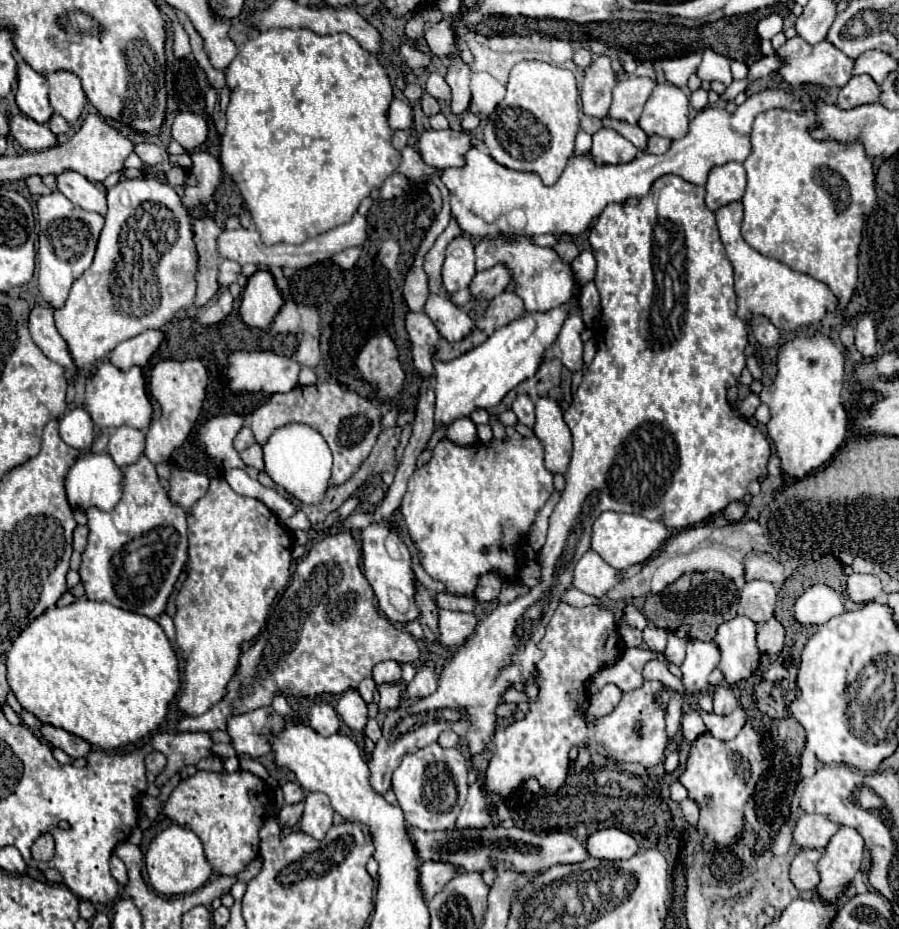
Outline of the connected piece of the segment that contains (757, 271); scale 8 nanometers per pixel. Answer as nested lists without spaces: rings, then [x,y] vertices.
[[[734,201],[716,211],[716,223],[720,231],[720,239],[726,247],[726,255],[734,267],[736,295],[738,295],[738,317],[750,321],[752,315],[766,315],[778,329],[796,331],[802,325],[818,323],[826,317],[826,313],[836,311],[834,293],[820,281],[810,275],[790,271],[784,263],[764,257],[756,249],[752,249],[740,235],[742,225],[742,203]]]

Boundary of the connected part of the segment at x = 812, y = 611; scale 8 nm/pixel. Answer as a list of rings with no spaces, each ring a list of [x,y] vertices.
[[[814,585],[796,599],[796,619],[804,625],[824,625],[832,617],[846,613],[842,593],[828,585]]]

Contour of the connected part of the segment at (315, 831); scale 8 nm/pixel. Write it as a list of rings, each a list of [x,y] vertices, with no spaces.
[[[308,793],[304,799],[304,813],[300,819],[300,829],[314,839],[324,839],[332,827],[334,809],[324,793]]]

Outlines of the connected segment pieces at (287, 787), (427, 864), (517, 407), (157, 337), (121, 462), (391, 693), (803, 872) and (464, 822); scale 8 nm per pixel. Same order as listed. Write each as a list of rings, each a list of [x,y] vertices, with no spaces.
[[[290,781],[284,783],[282,793],[284,793],[284,805],[294,805],[294,803],[300,803],[304,799],[302,787],[298,783],[290,783]]]
[[[424,861],[420,865],[420,885],[426,901],[430,901],[444,885],[458,875],[458,867],[444,861]]]
[[[520,393],[514,399],[512,411],[518,415],[518,421],[522,425],[526,425],[526,427],[532,427],[534,425],[534,401],[526,393]]]
[[[144,331],[128,341],[122,341],[108,357],[112,365],[118,365],[118,369],[130,369],[134,365],[144,367],[148,359],[154,355],[158,345],[162,343],[162,331]]]
[[[118,427],[108,441],[108,453],[114,459],[114,463],[124,469],[140,459],[144,453],[144,443],[146,437],[142,431],[132,429],[132,427]]]
[[[382,683],[380,685],[380,701],[378,711],[386,713],[388,709],[396,709],[400,705],[400,691],[404,689],[402,683]]]
[[[812,849],[812,851],[800,851],[792,865],[790,865],[790,879],[792,883],[796,885],[798,891],[806,891],[806,889],[816,889],[820,877],[818,877],[818,871],[816,871],[816,863],[818,859],[822,857],[820,851]]]
[[[474,783],[456,819],[456,829],[484,829],[488,825],[490,825],[490,813],[484,799],[484,791],[478,787],[478,783]]]

